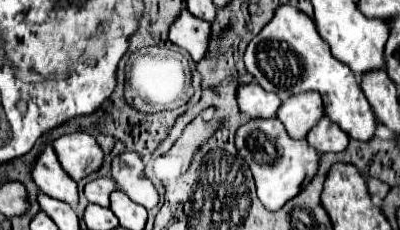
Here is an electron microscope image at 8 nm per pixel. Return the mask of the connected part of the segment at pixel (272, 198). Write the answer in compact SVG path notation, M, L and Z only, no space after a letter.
M251 119L239 127L237 139L235 139L237 151L245 161L249 163L249 169L253 173L259 201L269 211L279 211L287 201L291 201L297 193L301 193L311 179L317 175L319 169L319 153L305 141L291 139L279 119L259 121Z

